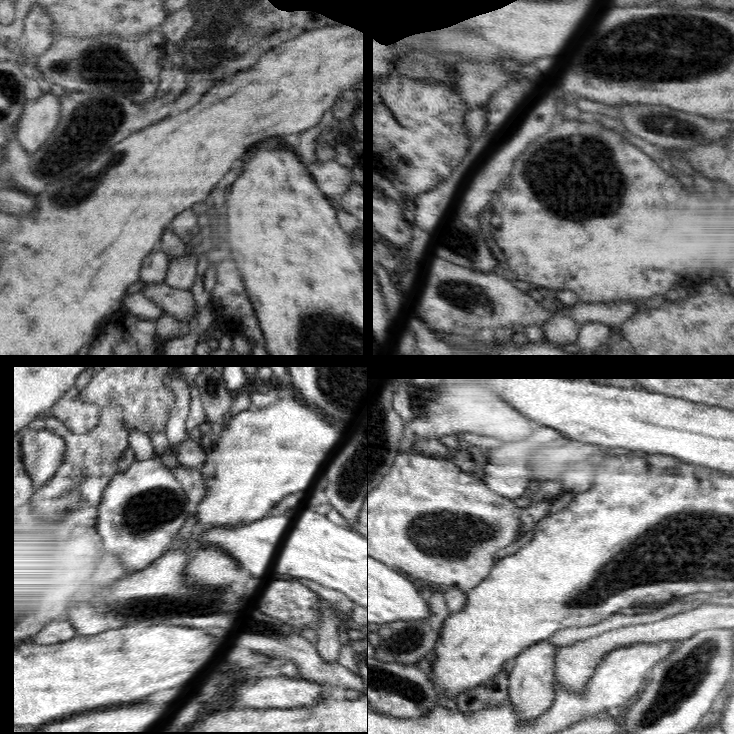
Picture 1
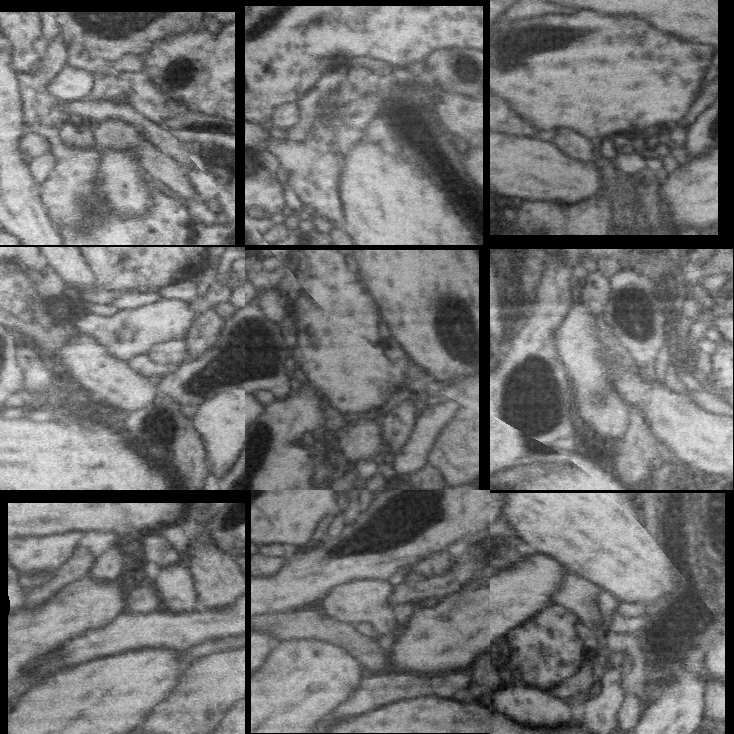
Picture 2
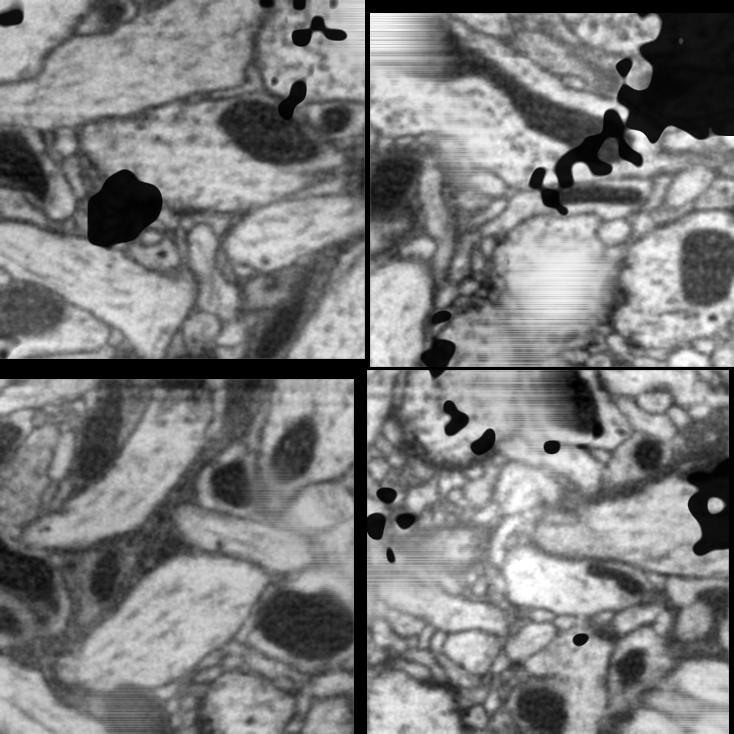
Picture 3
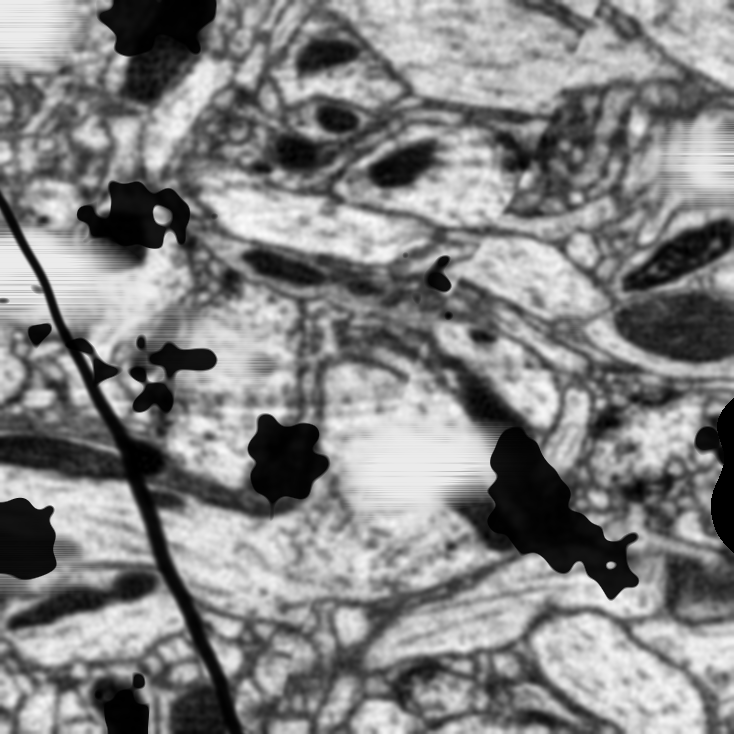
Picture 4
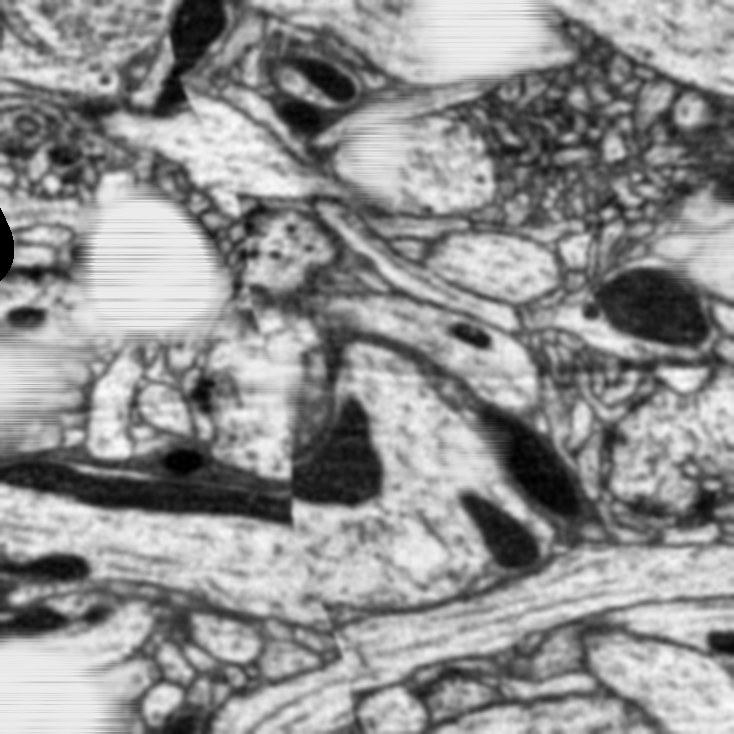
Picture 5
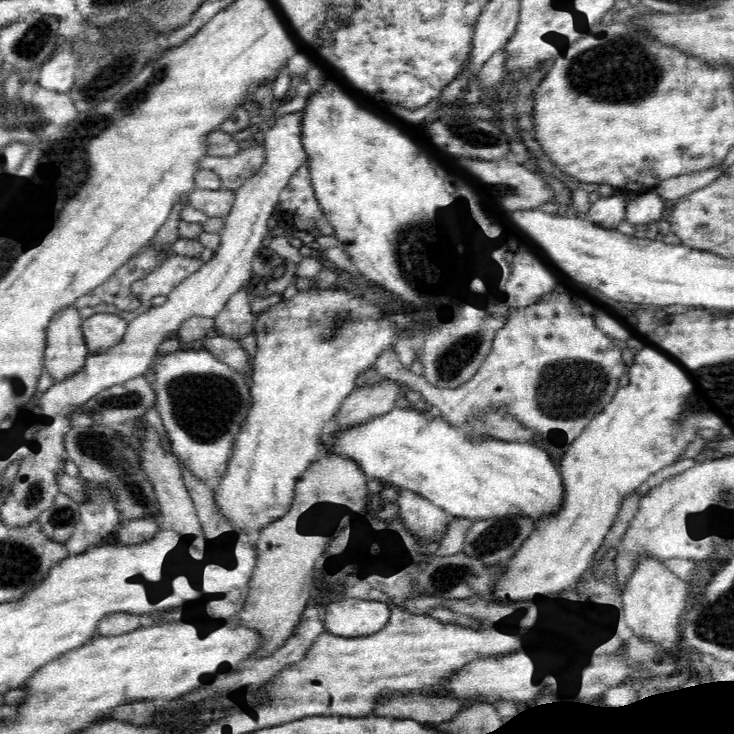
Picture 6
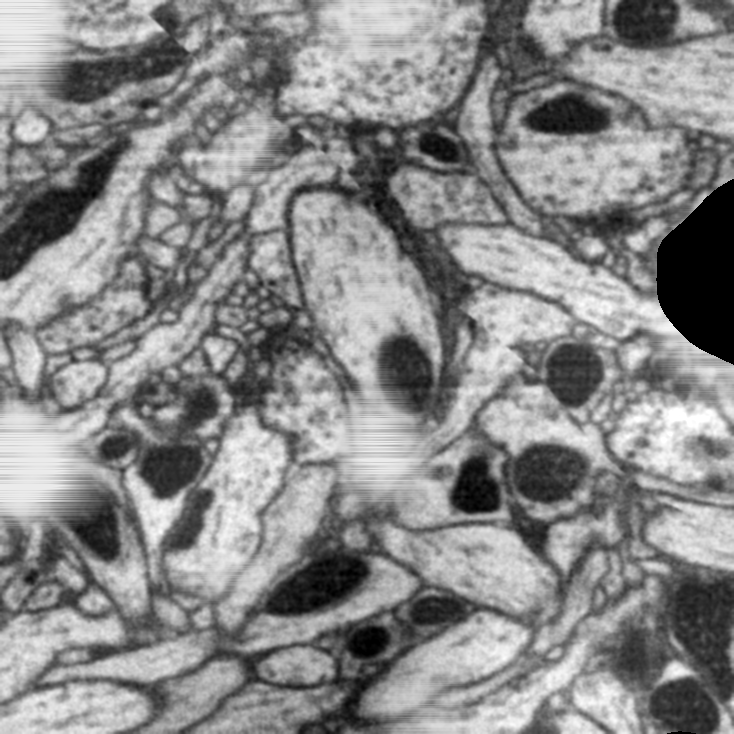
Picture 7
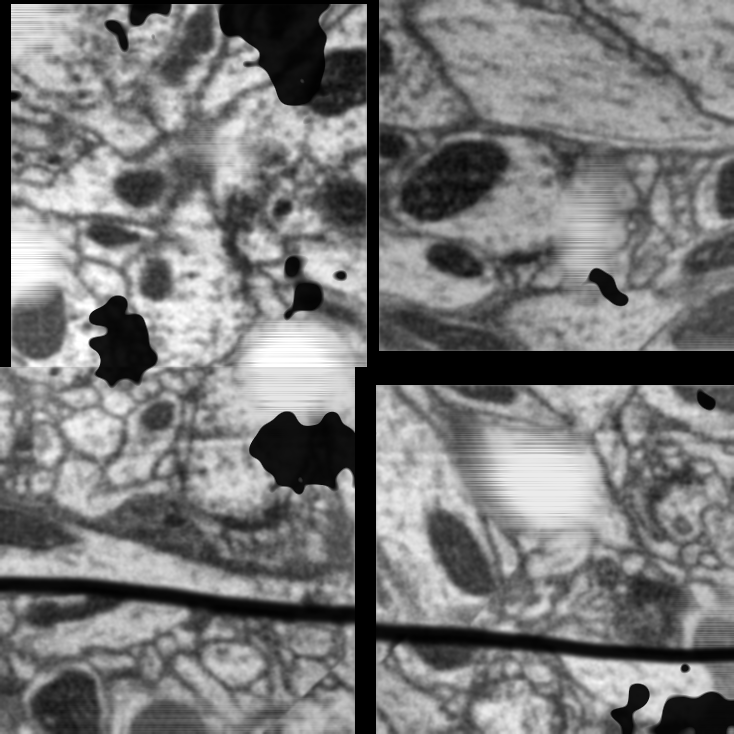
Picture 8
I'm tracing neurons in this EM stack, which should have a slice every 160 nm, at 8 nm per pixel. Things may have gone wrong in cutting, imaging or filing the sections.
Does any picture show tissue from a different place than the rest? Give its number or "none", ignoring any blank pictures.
none

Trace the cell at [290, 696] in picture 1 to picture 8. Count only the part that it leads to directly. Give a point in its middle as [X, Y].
[236, 664]

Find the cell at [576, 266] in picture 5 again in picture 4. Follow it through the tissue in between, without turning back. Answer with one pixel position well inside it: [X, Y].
[583, 251]

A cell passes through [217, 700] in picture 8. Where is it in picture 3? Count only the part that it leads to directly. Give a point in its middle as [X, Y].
[533, 636]

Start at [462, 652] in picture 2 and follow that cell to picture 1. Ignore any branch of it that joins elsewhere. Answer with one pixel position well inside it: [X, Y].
[664, 531]

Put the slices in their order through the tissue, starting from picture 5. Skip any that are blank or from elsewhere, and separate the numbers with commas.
5, 4, 8, 3, 2, 7, 6, 1

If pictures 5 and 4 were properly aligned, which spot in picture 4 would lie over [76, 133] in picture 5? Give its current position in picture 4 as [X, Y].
[41, 112]

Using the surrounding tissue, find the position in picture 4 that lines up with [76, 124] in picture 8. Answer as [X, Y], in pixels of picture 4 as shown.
[69, 100]

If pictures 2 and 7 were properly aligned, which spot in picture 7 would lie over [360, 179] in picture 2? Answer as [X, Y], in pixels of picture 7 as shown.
[321, 255]

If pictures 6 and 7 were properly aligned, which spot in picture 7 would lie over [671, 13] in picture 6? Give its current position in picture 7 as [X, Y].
[650, 61]

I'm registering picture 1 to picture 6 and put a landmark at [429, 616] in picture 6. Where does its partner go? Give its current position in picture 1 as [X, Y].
[337, 692]

